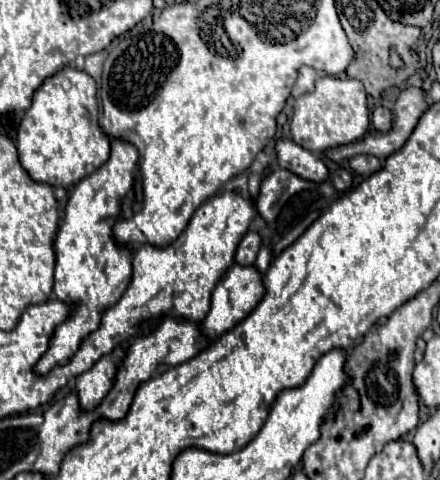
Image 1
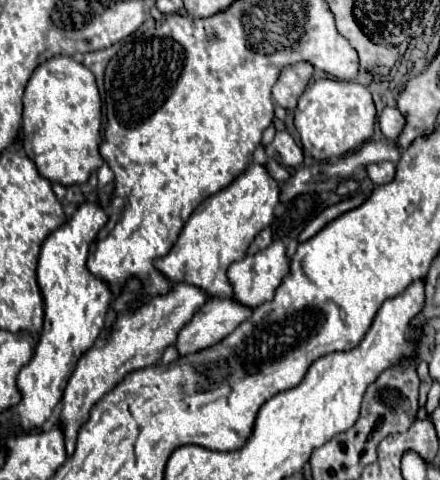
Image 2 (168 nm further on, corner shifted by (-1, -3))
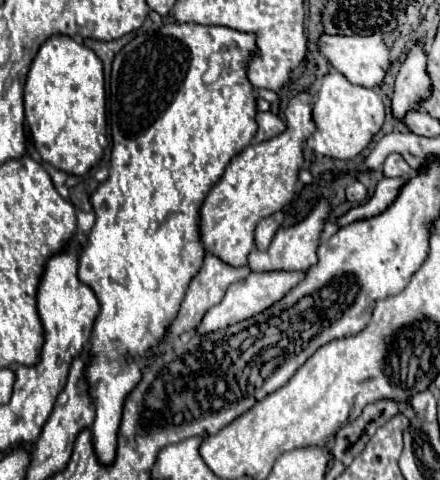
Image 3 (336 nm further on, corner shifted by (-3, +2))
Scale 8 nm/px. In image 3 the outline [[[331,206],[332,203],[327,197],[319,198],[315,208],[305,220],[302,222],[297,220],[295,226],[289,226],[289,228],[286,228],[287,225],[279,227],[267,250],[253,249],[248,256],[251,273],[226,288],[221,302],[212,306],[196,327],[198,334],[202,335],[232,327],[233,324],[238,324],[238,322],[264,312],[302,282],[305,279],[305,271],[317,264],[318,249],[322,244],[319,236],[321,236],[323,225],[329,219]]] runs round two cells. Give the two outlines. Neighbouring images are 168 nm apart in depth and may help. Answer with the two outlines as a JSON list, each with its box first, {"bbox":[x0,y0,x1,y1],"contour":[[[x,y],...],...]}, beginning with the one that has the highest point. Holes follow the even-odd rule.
[{"bbox":[248,198,331,272],"contour":[[[319,198],[315,208],[308,214],[307,218],[300,221],[295,221],[295,226],[283,225],[277,229],[271,245],[267,250],[253,249],[248,256],[248,266],[251,271],[264,272],[273,270],[302,270],[306,271],[312,268],[313,265],[317,264],[318,261],[318,249],[322,244],[322,240],[319,239],[321,236],[321,230],[323,225],[329,219],[329,212],[331,212],[331,201],[326,198]]]},{"bbox":[196,270,305,334],"contour":[[[273,270],[264,272],[251,271],[249,276],[238,280],[226,288],[225,294],[222,296],[221,302],[212,306],[211,309],[203,316],[203,320],[196,327],[198,334],[216,332],[223,328],[232,327],[243,320],[247,320],[260,314],[282,300],[290,290],[293,290],[300,282],[305,279],[305,271],[302,270]]]}]

